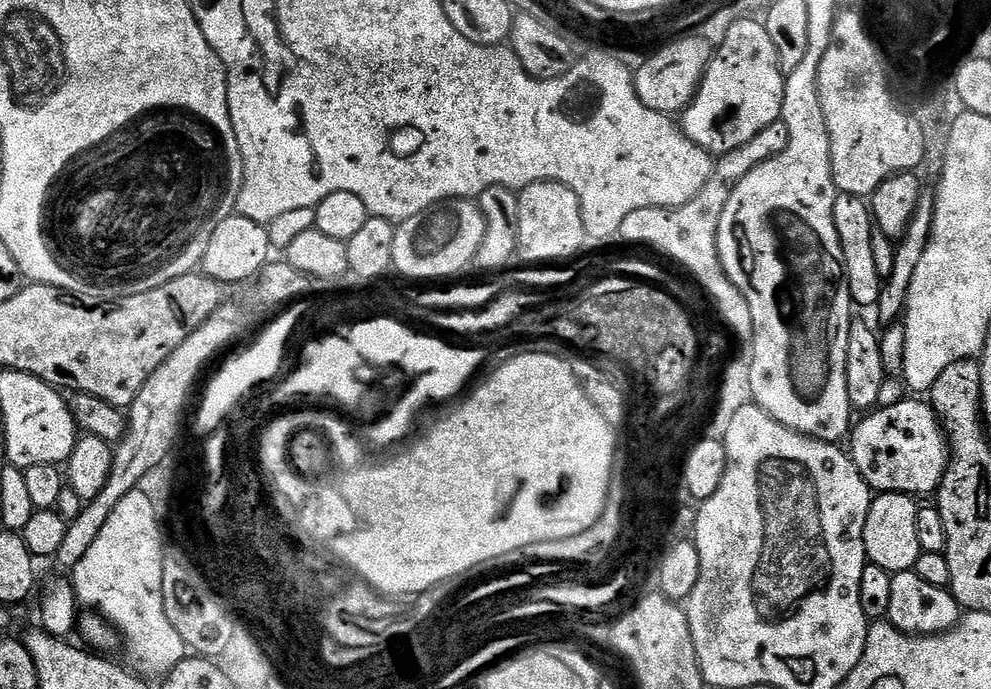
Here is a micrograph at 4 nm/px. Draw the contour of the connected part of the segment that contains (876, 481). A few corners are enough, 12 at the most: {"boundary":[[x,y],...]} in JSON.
{"boundary":[[900,400],[851,429],[873,493],[931,497],[950,441],[931,403]]}

